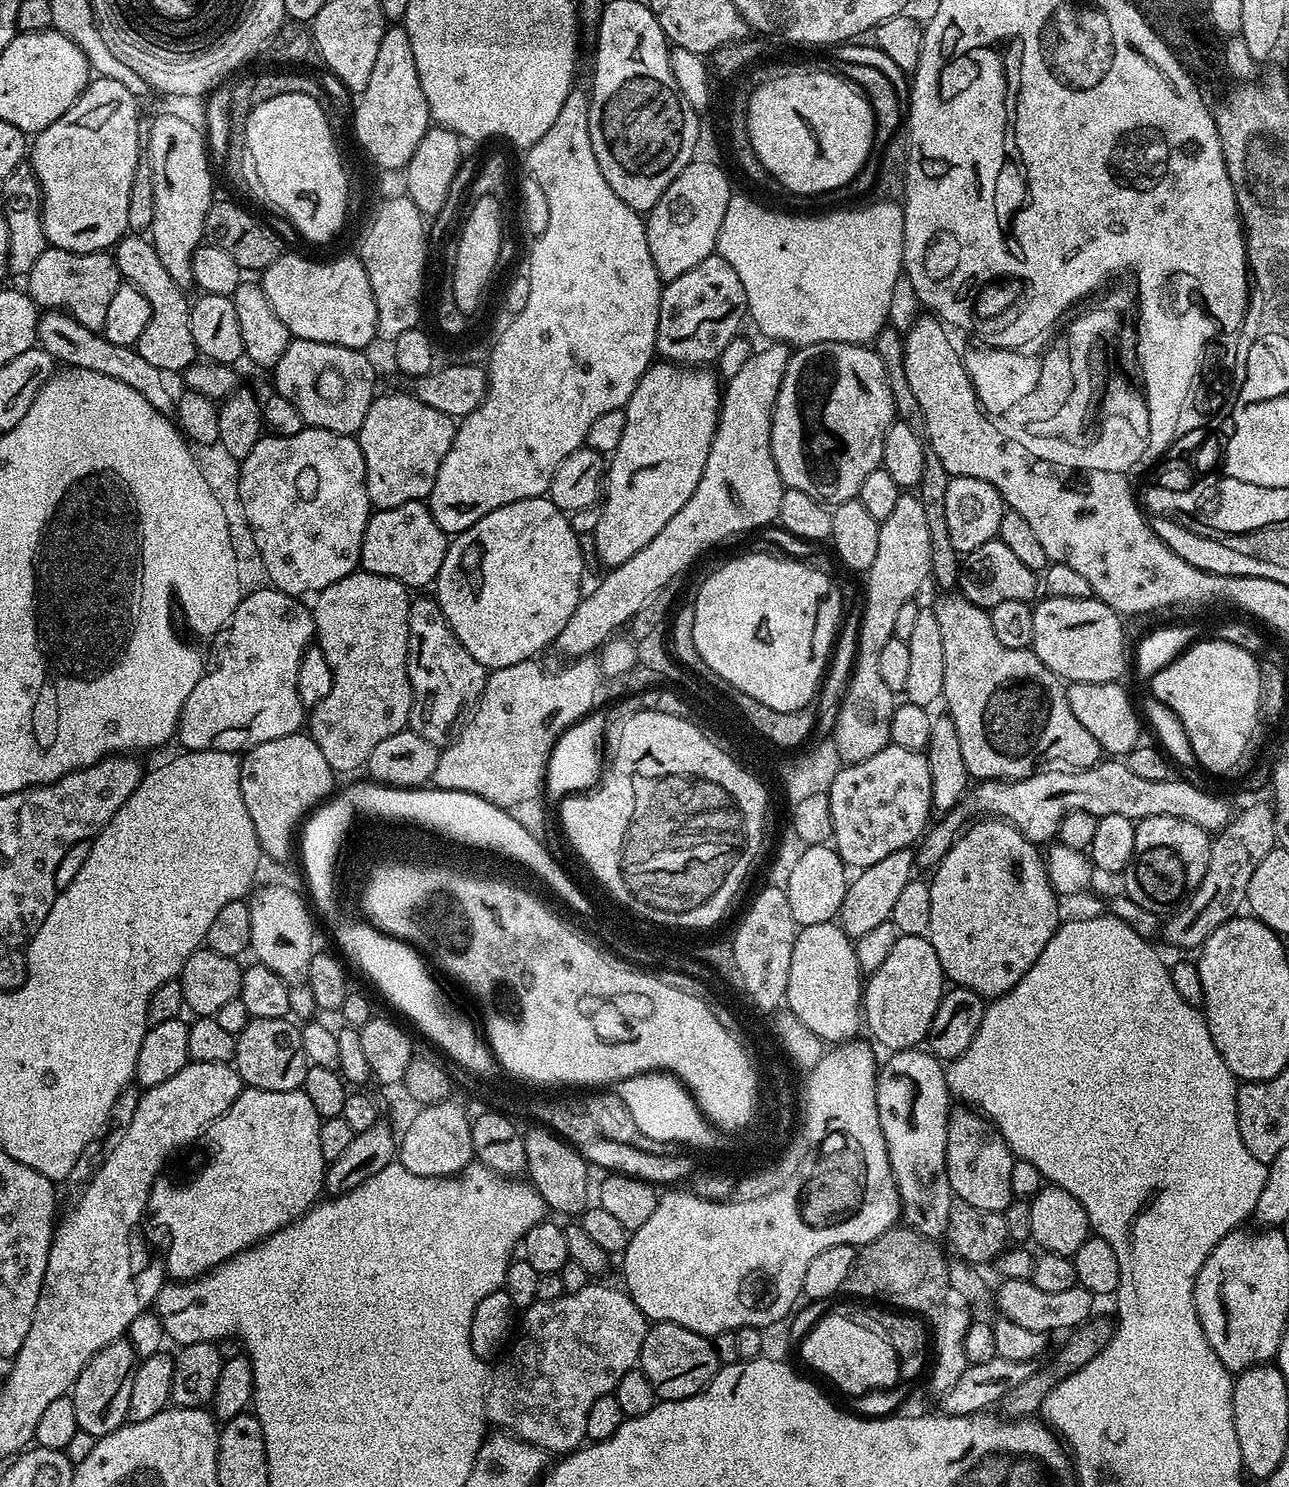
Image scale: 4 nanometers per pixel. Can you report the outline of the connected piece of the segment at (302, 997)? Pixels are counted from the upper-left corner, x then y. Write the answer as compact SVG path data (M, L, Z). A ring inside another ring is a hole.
M280 884L257 887L248 900L250 910L250 952L259 963L265 964L289 987L290 1012L297 1021L304 1022L317 1015L314 994L308 989L308 967L314 951L312 945L312 918L310 904L292 888Z

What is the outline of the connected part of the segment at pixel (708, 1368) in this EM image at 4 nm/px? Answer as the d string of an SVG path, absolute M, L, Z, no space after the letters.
M653 1323L649 1327L640 1351L640 1371L650 1378L660 1400L681 1400L698 1394L716 1376L721 1368L715 1343L709 1337L694 1330L686 1330L677 1324Z

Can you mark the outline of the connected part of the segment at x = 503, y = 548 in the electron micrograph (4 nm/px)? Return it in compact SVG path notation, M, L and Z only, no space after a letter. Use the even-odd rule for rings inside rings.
M535 496L529 500L519 500L513 504L502 506L498 510L486 514L486 518L474 522L474 526L459 533L449 543L446 558L442 558L442 570L438 570L434 581L434 589L436 588L434 599L438 602L450 630L454 630L458 642L462 642L462 646L466 646L466 650L470 654L474 654L474 658L484 669L501 668L539 657L541 655L539 652L547 644L549 647L556 641L558 634L562 634L562 626L566 626L570 614L574 614L582 595L580 583L584 580L584 552L580 549L580 544L582 544L581 537L577 536L576 531L572 528L571 519L558 506L554 506L552 500L544 496Z

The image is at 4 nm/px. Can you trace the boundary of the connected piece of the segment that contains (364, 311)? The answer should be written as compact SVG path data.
M282 254L264 269L262 283L266 298L270 298L270 306L274 306L274 314L286 322L286 330L297 340L313 340L364 350L369 347L367 344L371 340L377 339L374 294L370 290L366 270L355 255L344 256L341 260L328 260L323 264L320 260L307 260L304 256Z

